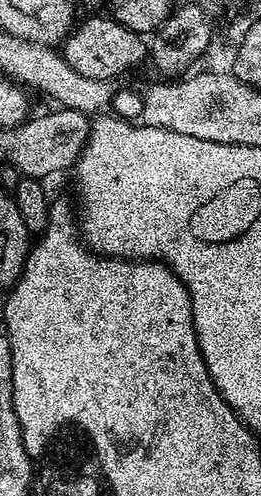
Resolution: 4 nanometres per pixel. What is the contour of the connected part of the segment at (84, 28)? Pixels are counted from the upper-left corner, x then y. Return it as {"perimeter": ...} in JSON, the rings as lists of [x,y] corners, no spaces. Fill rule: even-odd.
{"perimeter":[[[86,16],[77,23],[70,35],[60,47],[60,53],[66,62],[80,76],[88,76],[92,80],[104,80],[113,83],[114,78],[134,70],[148,58],[148,42],[145,37],[120,24],[109,16]]]}

